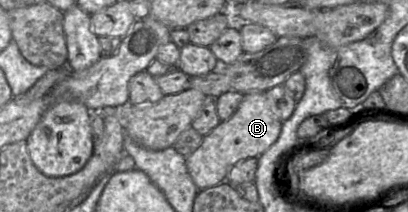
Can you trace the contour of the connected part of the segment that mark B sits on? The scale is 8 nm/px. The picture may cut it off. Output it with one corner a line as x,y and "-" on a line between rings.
265,92
244,94
236,112
203,137
201,145
186,158
187,170
198,190
226,181
229,170
238,161
259,157
278,139
282,121
273,113

